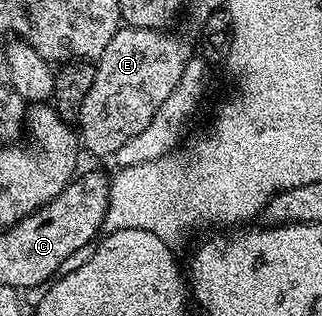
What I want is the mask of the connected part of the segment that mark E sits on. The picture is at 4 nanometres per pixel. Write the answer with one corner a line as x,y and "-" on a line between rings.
124,25
115,33
113,40
105,48
105,52
94,63
95,79
93,88
89,88
89,96
83,98
77,119
77,133
82,149
87,150
97,157
114,156
117,148
128,140
133,140
137,132
145,132
149,128
149,120
157,116
157,108
165,104
169,92
177,88
181,80
181,72
185,72
185,64
188,58
192,57
193,50
187,47
183,38
178,38
172,32
162,30
146,30
136,26

